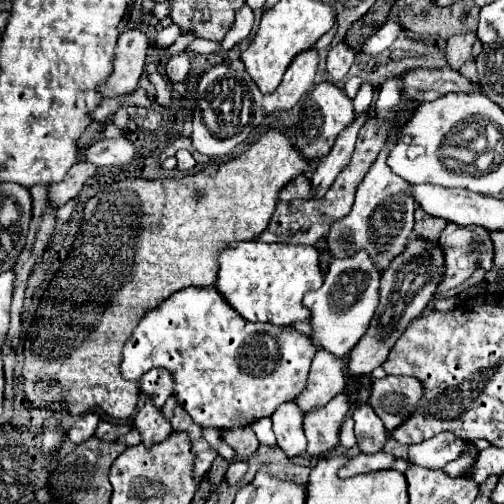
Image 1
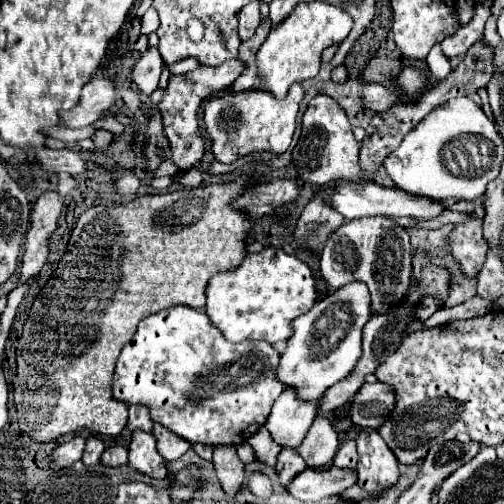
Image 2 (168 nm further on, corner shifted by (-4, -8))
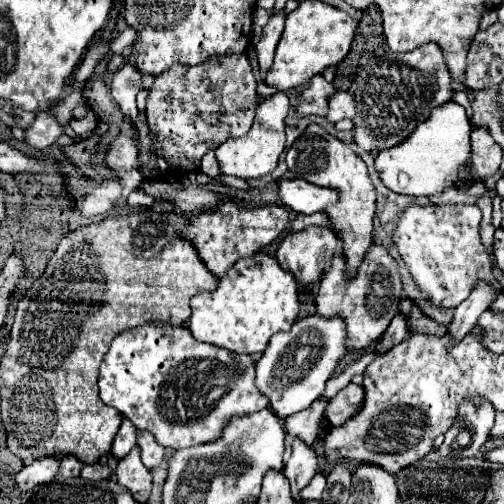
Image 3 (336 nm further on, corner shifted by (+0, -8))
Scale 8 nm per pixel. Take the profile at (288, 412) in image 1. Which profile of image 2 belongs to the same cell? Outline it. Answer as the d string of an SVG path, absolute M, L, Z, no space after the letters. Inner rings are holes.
M284 448L278 454L278 464L276 470L280 474L280 484L286 486L296 474L300 474L302 470L306 470L308 466L304 464L304 458L300 458L300 454L296 452L296 448Z

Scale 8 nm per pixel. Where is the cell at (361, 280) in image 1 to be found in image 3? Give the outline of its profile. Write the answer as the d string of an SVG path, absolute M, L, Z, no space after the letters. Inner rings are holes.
M318 314L298 320L288 332L272 336L260 362L256 362L256 388L268 396L268 406L276 416L288 418L306 410L322 392L344 352L344 322L340 318L322 318Z

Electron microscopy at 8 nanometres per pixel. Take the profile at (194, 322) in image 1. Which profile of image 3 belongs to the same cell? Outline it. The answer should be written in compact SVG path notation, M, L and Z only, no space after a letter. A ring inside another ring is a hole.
M146 324L142 328L126 330L112 340L110 350L100 364L98 388L100 400L106 406L116 408L124 418L132 420L138 430L152 432L160 446L176 450L212 442L220 438L224 424L232 416L258 412L268 406L268 400L254 386L254 370L256 364L248 354L232 354L224 348L192 340L186 326Z

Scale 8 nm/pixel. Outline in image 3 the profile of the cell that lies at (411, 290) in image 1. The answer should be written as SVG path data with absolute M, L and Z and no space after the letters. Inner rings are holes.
M316 400L304 412L288 416L284 420L286 434L290 434L294 438L300 438L306 444L312 444L316 440L316 436L318 436L318 428L320 428L320 420L324 416L326 404L328 404L328 400Z

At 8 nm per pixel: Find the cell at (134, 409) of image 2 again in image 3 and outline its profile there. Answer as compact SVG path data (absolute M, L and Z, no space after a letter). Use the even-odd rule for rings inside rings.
M122 420L122 426L114 438L114 444L112 444L112 450L110 454L116 458L116 460L122 460L132 448L136 446L136 428L132 426L130 420Z

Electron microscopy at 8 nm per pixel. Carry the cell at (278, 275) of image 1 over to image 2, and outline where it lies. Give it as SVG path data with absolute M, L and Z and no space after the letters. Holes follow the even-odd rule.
M266 246L262 252L248 254L238 268L212 276L206 298L206 314L230 342L252 338L276 344L288 340L292 336L292 320L314 306L314 274L298 256L288 254L284 248Z

